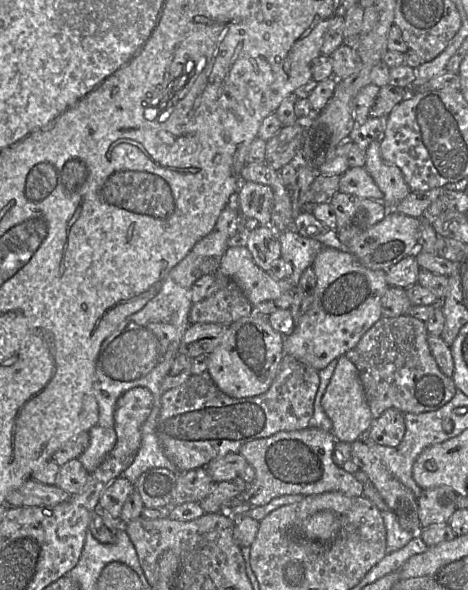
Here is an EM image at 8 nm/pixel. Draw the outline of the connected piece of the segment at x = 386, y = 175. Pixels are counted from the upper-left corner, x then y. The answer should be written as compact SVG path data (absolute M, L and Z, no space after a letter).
M381 139L370 143L365 150L365 169L383 193L382 203L389 209L401 202L410 192L402 171L395 165L385 162L380 154Z

